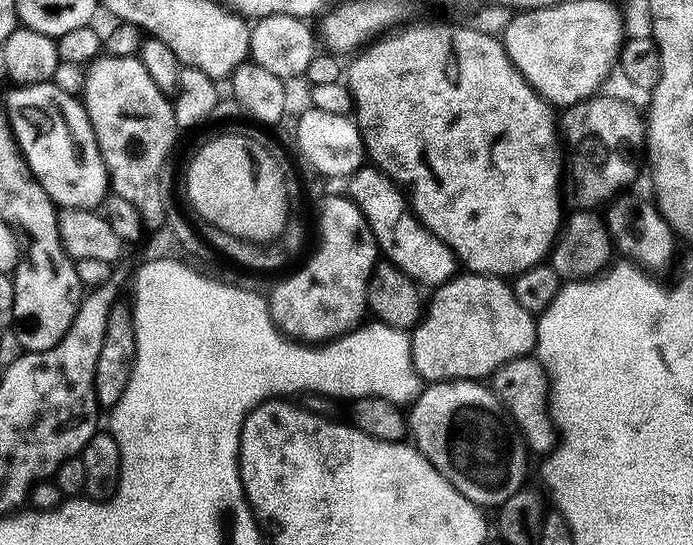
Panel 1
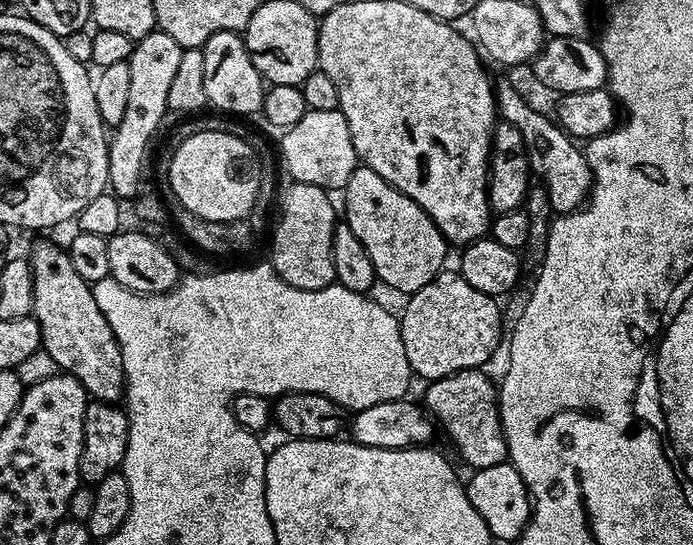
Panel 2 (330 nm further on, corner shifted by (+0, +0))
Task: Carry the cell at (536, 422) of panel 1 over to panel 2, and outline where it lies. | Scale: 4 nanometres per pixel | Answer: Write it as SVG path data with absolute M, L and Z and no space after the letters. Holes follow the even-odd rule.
M467 368L427 385L422 404L425 409L444 427L452 439L456 452L469 464L472 470L498 466L508 460L508 447L504 427L500 421L498 388L480 368Z

